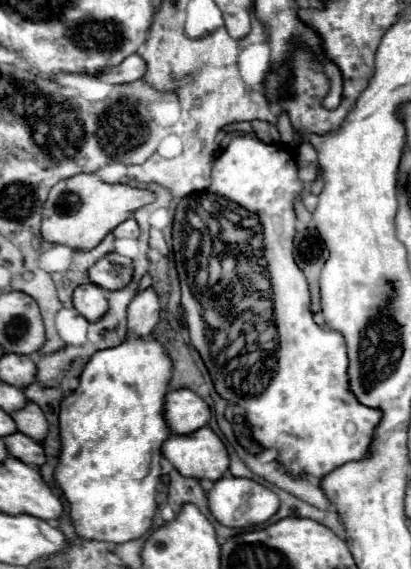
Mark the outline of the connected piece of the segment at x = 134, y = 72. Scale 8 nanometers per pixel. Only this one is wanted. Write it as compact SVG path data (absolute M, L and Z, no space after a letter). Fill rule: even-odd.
M130 55L128 59L124 59L124 63L108 71L102 71L96 79L106 83L132 83L142 79L144 73L146 73L146 61L140 55Z

